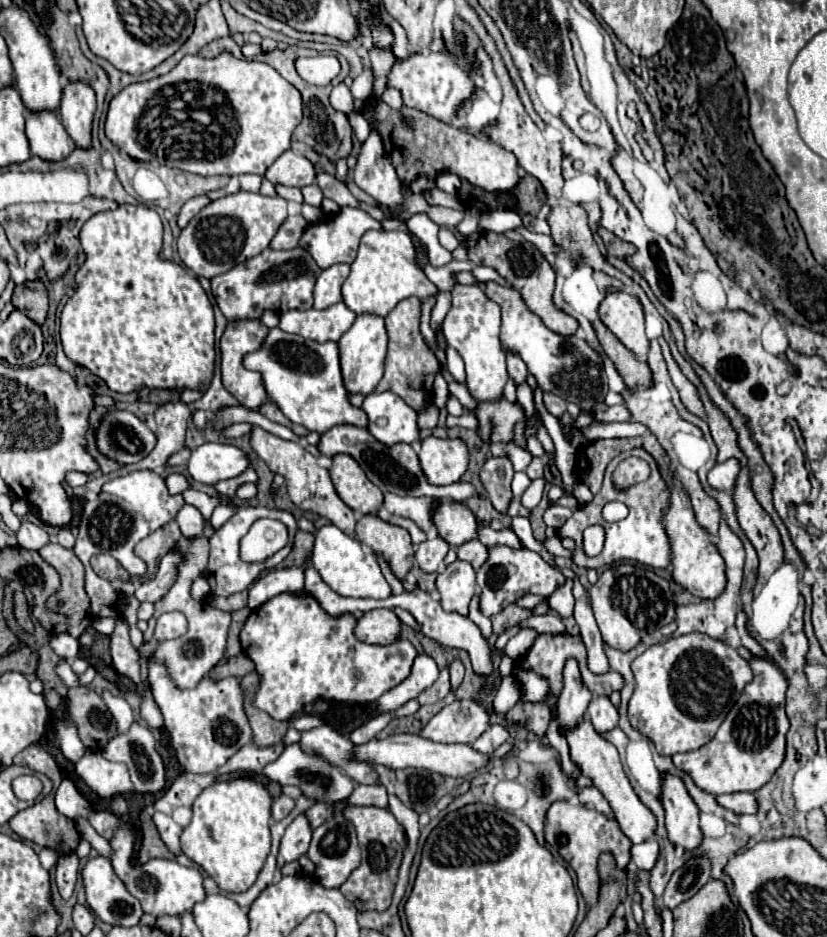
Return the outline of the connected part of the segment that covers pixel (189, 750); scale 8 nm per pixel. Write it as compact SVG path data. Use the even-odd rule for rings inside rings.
M153 661L147 663L153 699L163 713L165 729L169 731L177 759L187 771L211 773L225 765L225 761L243 745L253 741L251 725L243 711L243 689L239 679L229 677L223 681L211 681L205 677L195 689L177 689L163 665Z

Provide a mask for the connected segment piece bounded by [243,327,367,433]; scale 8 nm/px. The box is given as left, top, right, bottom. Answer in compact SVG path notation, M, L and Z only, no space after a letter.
M273 327L269 329L263 345L243 357L243 365L261 373L269 399L285 413L289 421L317 433L325 433L343 423L359 425L363 429L367 427L365 413L349 405L349 393L343 387L343 377L339 371L337 343L317 343Z

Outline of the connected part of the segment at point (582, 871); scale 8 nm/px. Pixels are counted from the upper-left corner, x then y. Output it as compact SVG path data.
M557 801L557 803L553 803L549 807L547 819L545 819L545 841L577 873L577 887L579 887L579 891L581 891L587 907L593 907L597 903L597 895L599 895L597 857L601 853L611 853L615 857L619 869L625 869L627 863L629 863L631 841L621 833L617 821L607 819L599 811L589 809L585 805L571 805L569 801Z

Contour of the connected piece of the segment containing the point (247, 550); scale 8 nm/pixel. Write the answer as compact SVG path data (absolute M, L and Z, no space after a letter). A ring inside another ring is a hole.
M275 521L275 533L255 533L255 537L247 535L241 539L241 559L249 563L261 563L279 549L283 549L285 543L287 543L287 529L283 523Z

